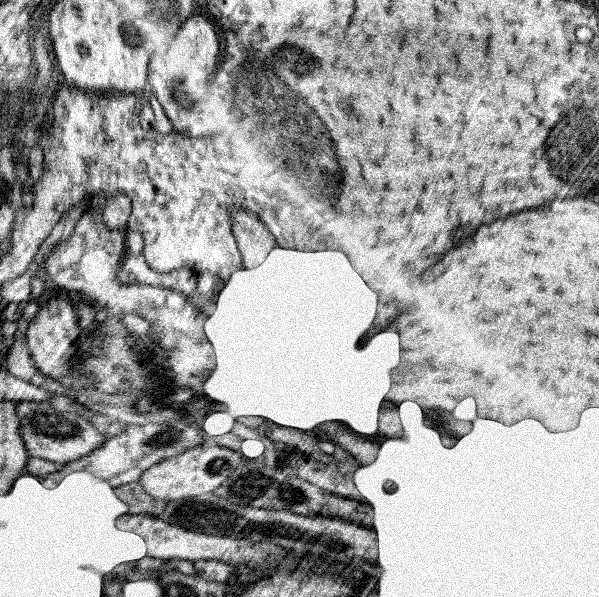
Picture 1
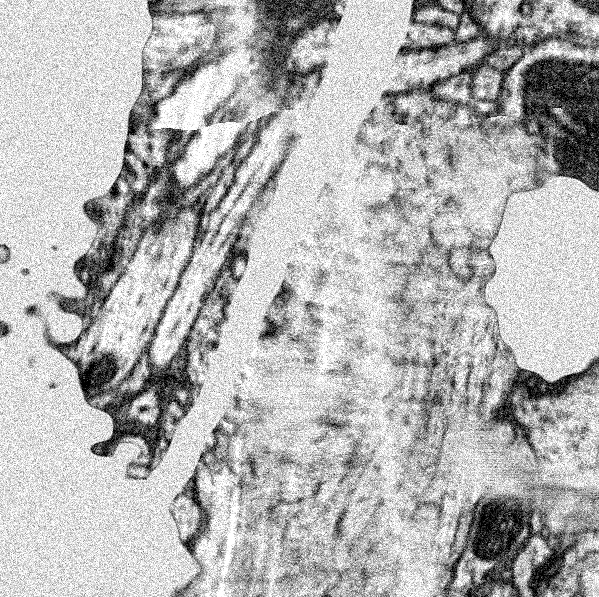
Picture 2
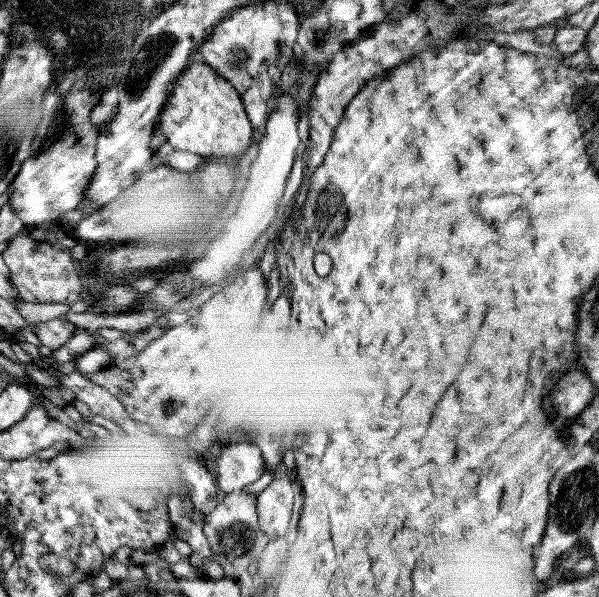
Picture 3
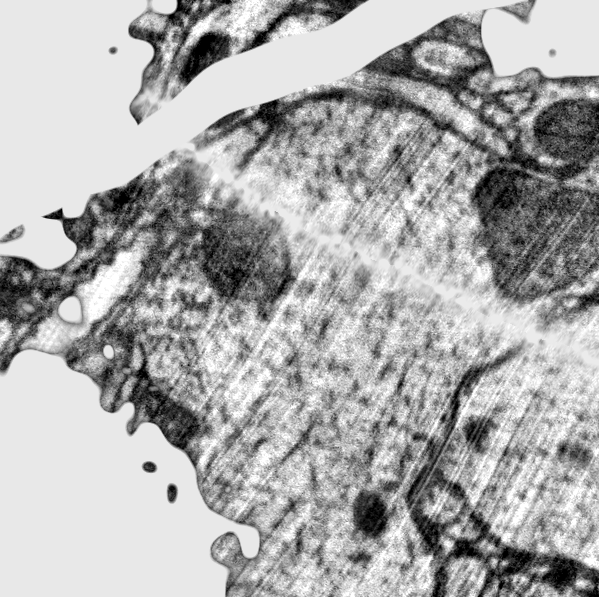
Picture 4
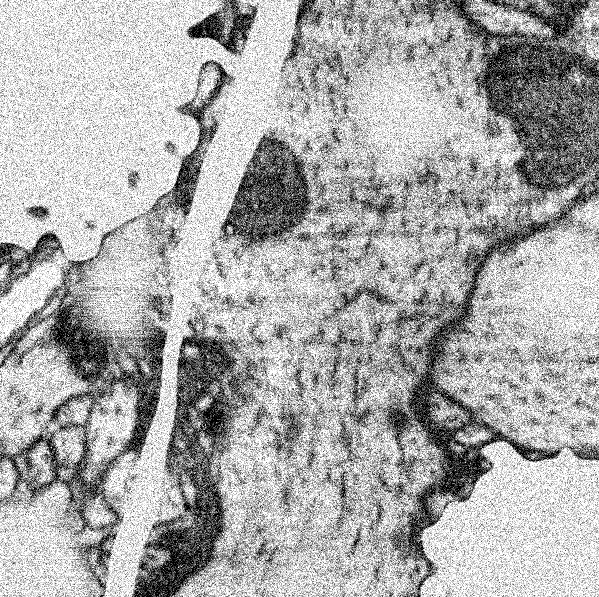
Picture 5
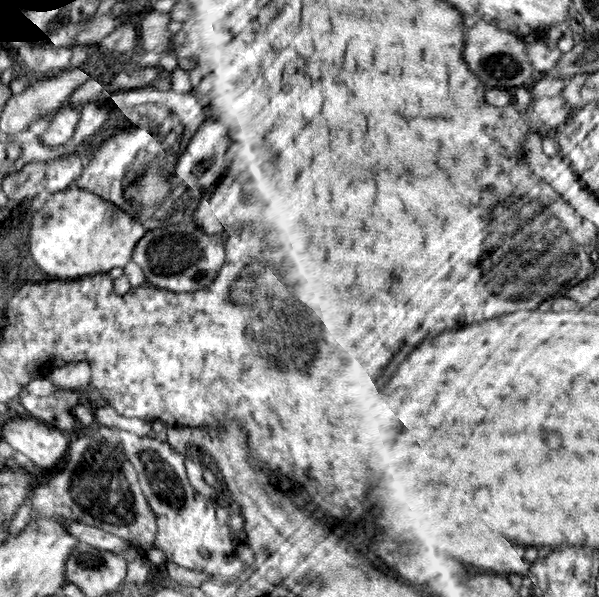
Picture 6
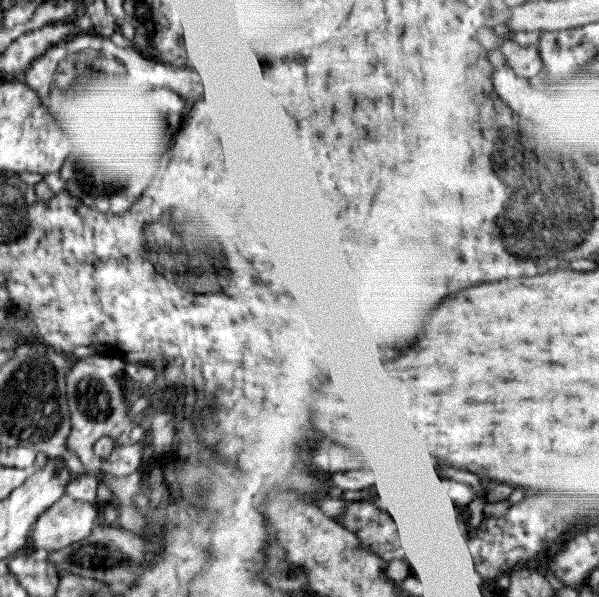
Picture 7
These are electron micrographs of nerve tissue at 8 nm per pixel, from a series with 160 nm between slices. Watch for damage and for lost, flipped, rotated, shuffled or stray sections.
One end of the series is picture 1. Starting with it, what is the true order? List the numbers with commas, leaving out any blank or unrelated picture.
1, 6, 7, 5, 4, 3, 2

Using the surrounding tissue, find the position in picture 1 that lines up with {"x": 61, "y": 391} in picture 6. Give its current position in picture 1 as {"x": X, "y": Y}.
{"x": 86, "y": 247}

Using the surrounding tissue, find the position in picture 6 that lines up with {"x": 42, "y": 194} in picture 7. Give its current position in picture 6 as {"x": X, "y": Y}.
{"x": 119, "y": 282}

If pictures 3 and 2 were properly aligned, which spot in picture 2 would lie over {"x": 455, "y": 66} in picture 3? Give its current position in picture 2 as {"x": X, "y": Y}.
{"x": 385, "y": 109}

